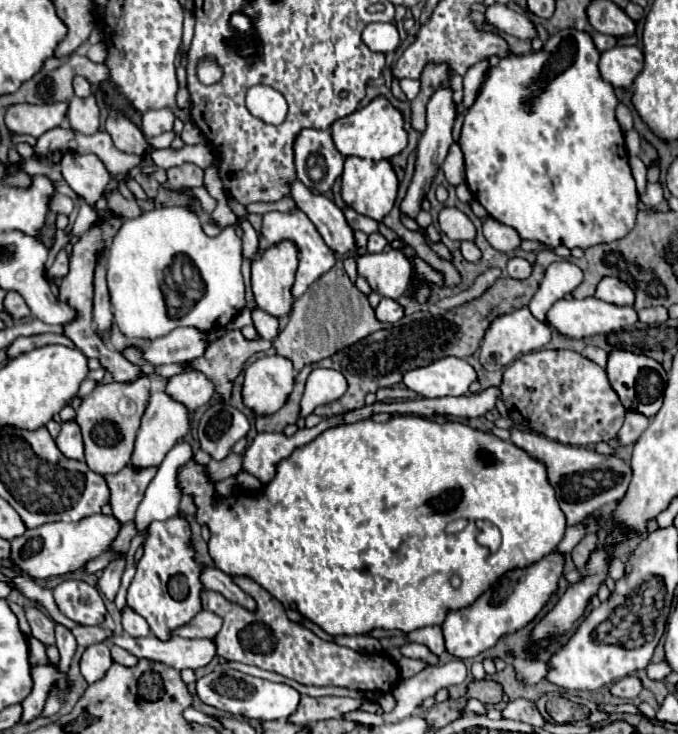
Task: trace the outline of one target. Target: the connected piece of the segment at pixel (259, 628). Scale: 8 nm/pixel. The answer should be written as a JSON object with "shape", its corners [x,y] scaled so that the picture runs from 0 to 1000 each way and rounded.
{"shape":[[[364,786],[344,789],[364,811],[379,819],[379,832],[367,835],[358,827],[338,822],[326,808],[299,805],[299,827],[329,841],[329,857],[317,868],[320,892],[335,901],[355,901],[394,914],[406,914],[417,922],[435,925],[450,933],[494,933],[527,941],[562,941],[574,944],[588,928],[588,909],[565,890],[527,890],[515,881],[471,871],[447,851],[426,846],[417,824],[394,808],[385,797]]]}

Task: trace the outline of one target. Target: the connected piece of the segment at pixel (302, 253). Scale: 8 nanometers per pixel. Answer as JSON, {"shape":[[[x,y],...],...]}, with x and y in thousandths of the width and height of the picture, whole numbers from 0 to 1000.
{"shape":[[[429,285],[423,290],[412,290],[412,287],[400,287],[388,293],[388,326],[382,328],[382,342],[379,350],[395,339],[400,334],[416,328],[417,326],[429,326],[435,334],[441,334],[441,366],[438,366],[438,386],[432,391],[432,405],[444,405],[453,391],[468,383],[476,372],[482,372],[491,358],[494,358],[494,347],[491,342],[479,334],[479,328],[473,326],[471,315],[465,312],[465,307],[459,304],[459,298],[444,287],[444,285]]]}

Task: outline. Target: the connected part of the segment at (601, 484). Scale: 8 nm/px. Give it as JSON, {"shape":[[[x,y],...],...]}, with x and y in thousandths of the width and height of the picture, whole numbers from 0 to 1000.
{"shape":[[[765,582],[754,584],[754,601],[763,609],[774,612],[783,623],[789,623],[807,634],[810,655],[816,658],[816,663],[822,669],[822,680],[836,704],[836,715],[854,713],[857,707],[863,707],[863,702],[881,696],[883,691],[889,691],[895,685],[916,683],[922,677],[922,669],[928,666],[934,639],[928,636],[928,631],[922,631],[913,623],[886,620],[886,617],[881,617],[875,612],[863,612],[863,609],[830,606],[816,598],[804,598],[801,593],[792,593],[780,584],[765,584]]]}

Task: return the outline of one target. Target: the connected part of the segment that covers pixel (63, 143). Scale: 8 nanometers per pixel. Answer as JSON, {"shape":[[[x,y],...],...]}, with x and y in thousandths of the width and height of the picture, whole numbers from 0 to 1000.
{"shape":[[[81,173],[75,178],[69,178],[66,184],[60,184],[55,189],[55,198],[52,198],[52,211],[58,214],[66,214],[69,208],[75,206],[84,206],[84,203],[96,203],[102,200],[102,195],[111,189],[111,178],[105,173]]]}

